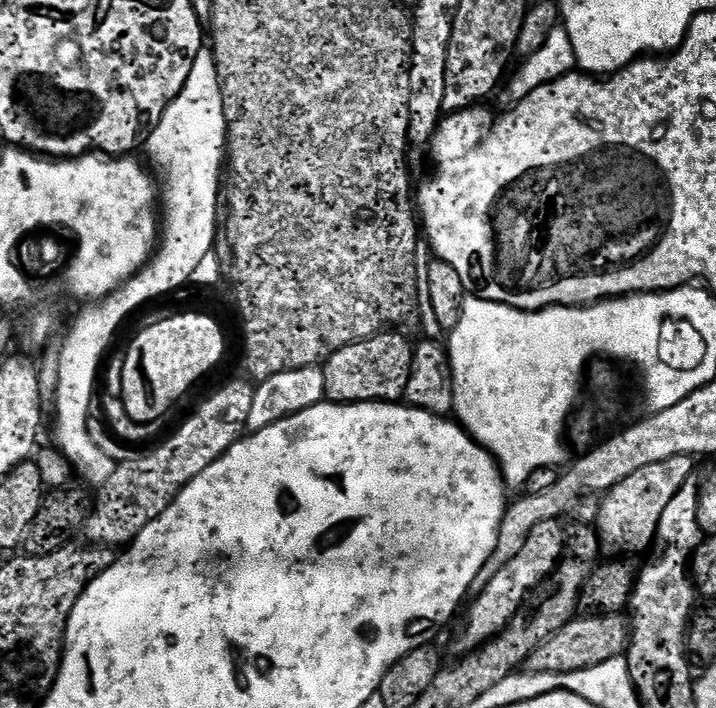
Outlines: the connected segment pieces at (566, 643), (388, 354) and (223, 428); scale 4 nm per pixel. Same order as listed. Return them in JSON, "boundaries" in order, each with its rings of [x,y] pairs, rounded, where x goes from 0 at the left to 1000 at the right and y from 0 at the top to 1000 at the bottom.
{"boundaries":[[[[866,867],[806,869],[795,881],[785,884],[779,895],[763,901],[746,924],[740,924],[735,944],[739,949],[800,949],[835,941],[848,932],[870,928],[877,918],[880,881]]],[[[538,466],[527,475],[501,480],[472,494],[453,510],[455,534],[454,561],[466,571],[524,571],[564,565],[567,540],[573,540],[577,482],[570,482],[559,466]]],[[[345,535],[324,537],[320,542],[313,542],[292,565],[285,565],[279,571],[279,578],[236,619],[230,627],[219,630],[214,638],[207,638],[203,644],[196,644],[191,650],[168,650],[162,662],[148,681],[138,685],[137,695],[140,702],[133,702],[131,710],[120,730],[120,751],[123,746],[124,764],[133,766],[140,771],[177,771],[190,761],[197,749],[215,732],[221,732],[243,709],[243,703],[258,686],[288,658],[297,655],[306,644],[313,643],[313,637],[330,626],[342,614],[346,592],[349,590],[349,572],[355,568],[352,561],[355,548]]]]}

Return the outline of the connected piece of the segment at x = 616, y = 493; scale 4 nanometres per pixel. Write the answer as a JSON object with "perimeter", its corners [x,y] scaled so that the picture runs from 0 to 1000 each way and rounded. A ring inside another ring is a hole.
{"perimeter":[[[943,644],[930,647],[930,653],[913,653],[913,658],[897,658],[897,664],[869,675],[851,695],[842,696],[832,723],[830,744],[837,767],[845,775],[856,774],[856,781],[872,782],[909,775],[919,749],[919,732],[930,722],[936,703],[947,698],[953,681],[969,671],[968,645]],[[849,773],[849,774],[848,774]],[[877,778],[877,780],[872,780]]]}

